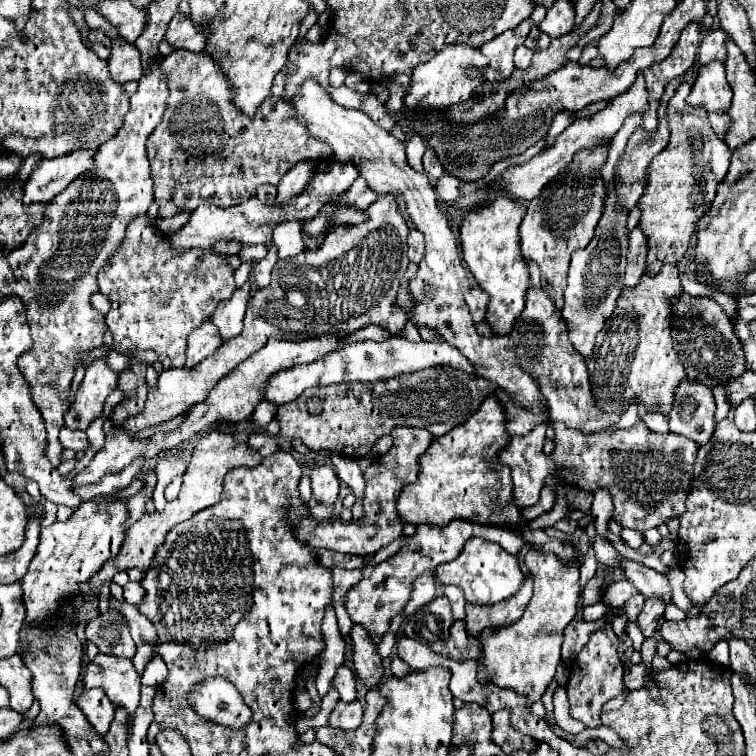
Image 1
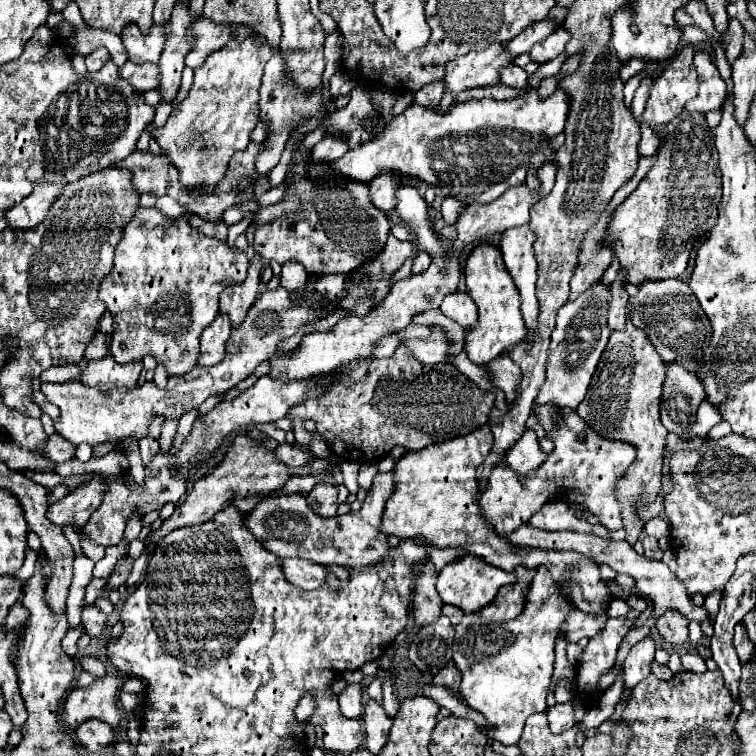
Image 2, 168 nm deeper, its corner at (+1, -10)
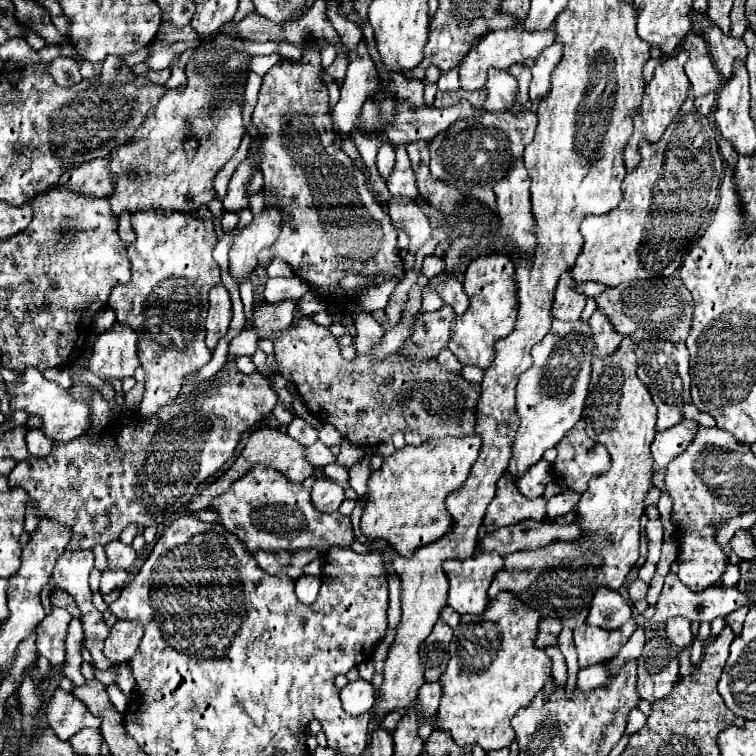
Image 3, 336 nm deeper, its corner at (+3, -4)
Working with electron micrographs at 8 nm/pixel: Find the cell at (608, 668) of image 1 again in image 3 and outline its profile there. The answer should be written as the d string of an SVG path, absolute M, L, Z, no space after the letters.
M636 617L632 621L626 621L620 629L614 631L596 629L594 625L586 625L586 623L576 627L574 643L576 643L580 667L588 667L612 659L618 653L618 649L628 641L634 627L636 627Z

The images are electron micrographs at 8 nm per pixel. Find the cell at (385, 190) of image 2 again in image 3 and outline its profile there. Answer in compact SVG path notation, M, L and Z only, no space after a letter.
M384 143L378 151L378 157L376 157L376 167L378 167L378 173L382 179L388 179L392 169L394 169L394 147L390 143Z

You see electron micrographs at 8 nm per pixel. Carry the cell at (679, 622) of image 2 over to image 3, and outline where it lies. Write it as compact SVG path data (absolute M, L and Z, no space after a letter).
M686 617L668 619L668 621L666 621L664 631L666 631L668 641L670 641L670 643L674 643L676 647L680 647L680 649L684 649L684 647L694 639L692 629L690 629L690 621L688 621Z

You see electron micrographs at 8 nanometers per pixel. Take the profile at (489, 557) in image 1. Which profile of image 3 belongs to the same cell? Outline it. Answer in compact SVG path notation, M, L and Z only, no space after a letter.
M482 553L478 557L468 557L468 559L450 559L444 563L444 571L448 577L448 599L446 605L450 605L454 611L460 615L472 613L472 615L482 615L486 605L488 605L488 587L494 579L494 575L504 567L504 559L498 553Z

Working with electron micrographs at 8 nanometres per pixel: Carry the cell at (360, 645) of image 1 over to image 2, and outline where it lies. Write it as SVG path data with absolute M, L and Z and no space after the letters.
M368 699L364 707L364 729L366 729L366 749L374 755L382 751L382 747L388 743L388 733L392 727L390 717L386 715L384 707L378 705L376 701Z

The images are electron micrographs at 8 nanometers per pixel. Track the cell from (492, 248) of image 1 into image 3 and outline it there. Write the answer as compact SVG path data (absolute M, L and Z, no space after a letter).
M482 255L468 265L464 273L464 291L470 297L470 307L452 321L452 337L448 343L448 349L462 365L486 369L494 359L494 343L512 333L518 315L514 269L516 265L506 255Z

